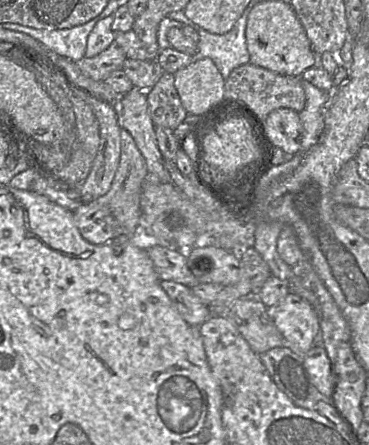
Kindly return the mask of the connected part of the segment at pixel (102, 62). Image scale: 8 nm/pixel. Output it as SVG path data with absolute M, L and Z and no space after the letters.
M113 42L107 49L94 57L84 57L76 64L80 70L88 77L105 81L105 79L116 70L122 70L127 59L123 50Z

